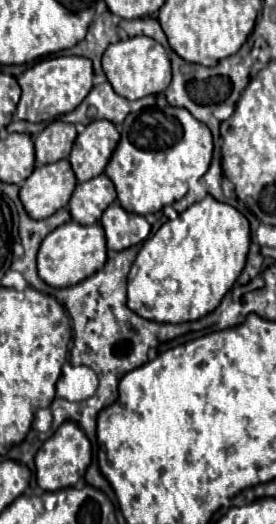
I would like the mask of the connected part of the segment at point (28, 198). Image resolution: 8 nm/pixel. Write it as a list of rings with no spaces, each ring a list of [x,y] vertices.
[[[59,160],[55,164],[37,166],[23,182],[19,200],[33,220],[43,220],[67,206],[75,186],[77,180],[71,172],[71,164],[67,160]]]

